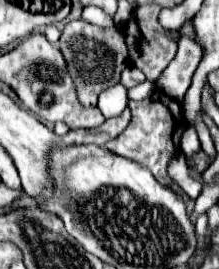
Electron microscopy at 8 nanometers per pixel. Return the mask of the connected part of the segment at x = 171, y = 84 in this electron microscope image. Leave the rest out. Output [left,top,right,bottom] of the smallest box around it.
[155,38,201,102]

